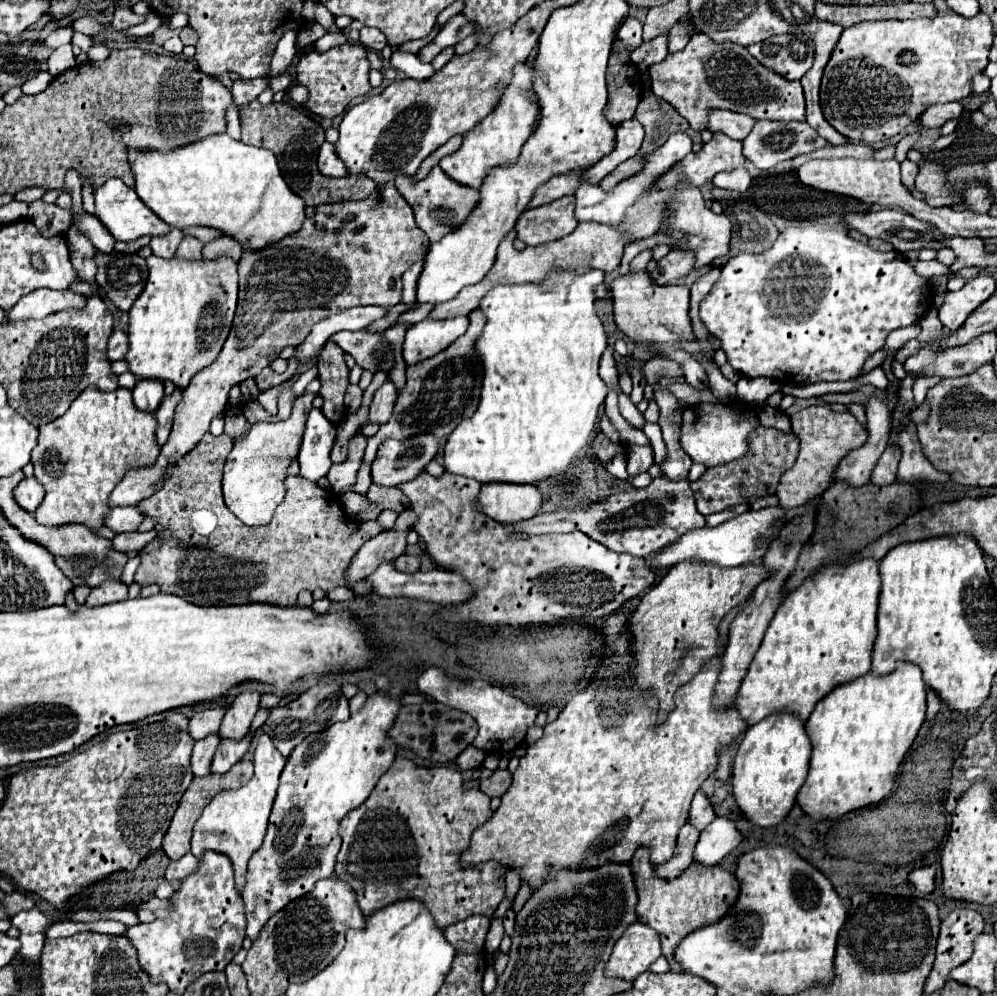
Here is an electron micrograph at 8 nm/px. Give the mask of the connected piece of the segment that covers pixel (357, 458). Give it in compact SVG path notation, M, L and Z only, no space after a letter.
M356 433L350 441L348 459L340 465L332 465L332 469L328 473L328 481L332 485L332 491L336 491L338 495L352 491L352 487L356 483L356 473L362 465L364 449L366 449L366 437L362 437L362 433Z

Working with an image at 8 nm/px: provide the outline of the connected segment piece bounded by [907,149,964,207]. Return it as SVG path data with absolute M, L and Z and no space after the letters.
M910 150L907 159L918 164L916 175L916 189L926 195L926 203L932 207L952 207L964 201L962 189L948 187L946 171L938 163L929 162L917 150Z

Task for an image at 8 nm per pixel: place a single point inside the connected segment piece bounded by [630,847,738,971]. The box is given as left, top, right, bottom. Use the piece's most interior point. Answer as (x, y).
(700, 897)

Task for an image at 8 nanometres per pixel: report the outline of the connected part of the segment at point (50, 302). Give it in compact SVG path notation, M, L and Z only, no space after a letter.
M36 289L24 295L12 311L8 311L10 321L22 319L44 319L50 313L62 309L82 309L86 305L86 297L74 291L52 291L52 289Z

